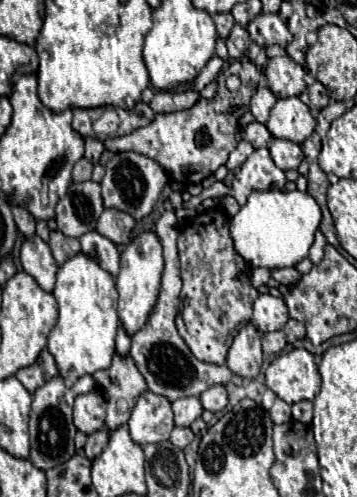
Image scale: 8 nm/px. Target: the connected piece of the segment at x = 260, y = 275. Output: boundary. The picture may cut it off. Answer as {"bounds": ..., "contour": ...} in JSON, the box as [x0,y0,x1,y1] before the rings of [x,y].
{"bounds":[251,268,271,288],"contour":[[[254,268],[251,270],[251,282],[253,282],[253,286],[255,286],[255,288],[265,286],[269,278],[271,278],[271,273],[267,272],[265,268]]]}

